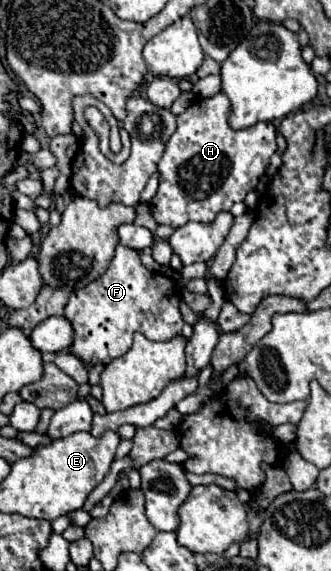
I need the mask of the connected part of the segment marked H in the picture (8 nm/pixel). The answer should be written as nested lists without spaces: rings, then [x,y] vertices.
[[[219,92],[213,98],[195,102],[183,114],[177,116],[177,130],[169,138],[163,158],[159,162],[159,172],[161,172],[159,190],[153,196],[153,200],[149,202],[149,208],[153,212],[153,218],[157,220],[157,224],[167,224],[167,226],[179,228],[191,220],[213,222],[219,212],[231,210],[231,206],[235,202],[245,200],[245,196],[251,190],[255,190],[255,186],[259,184],[261,176],[265,174],[265,170],[269,166],[269,158],[277,150],[277,144],[275,144],[277,130],[271,122],[259,122],[245,130],[231,130],[227,124],[229,108],[231,108],[229,98],[223,92]]]

